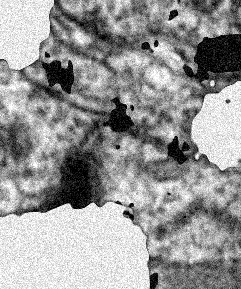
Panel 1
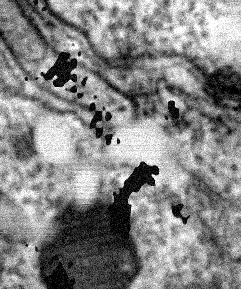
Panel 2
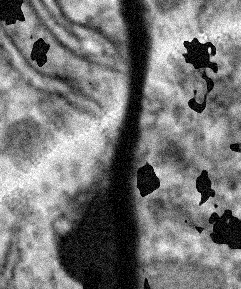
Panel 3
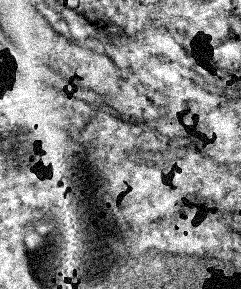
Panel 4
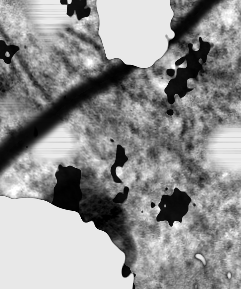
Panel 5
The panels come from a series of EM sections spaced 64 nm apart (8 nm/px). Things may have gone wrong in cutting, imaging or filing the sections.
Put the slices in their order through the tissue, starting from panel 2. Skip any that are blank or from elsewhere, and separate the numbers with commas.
2, 5, 3, 4, 1

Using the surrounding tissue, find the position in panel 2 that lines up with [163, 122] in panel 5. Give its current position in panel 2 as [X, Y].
[173, 134]

